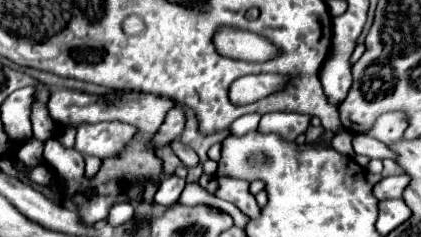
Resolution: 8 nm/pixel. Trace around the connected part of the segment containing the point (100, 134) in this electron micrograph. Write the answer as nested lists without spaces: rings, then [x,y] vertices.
[[[99,122],[99,124],[79,124],[75,150],[83,156],[109,158],[123,150],[123,146],[133,138],[135,126],[125,122]]]

